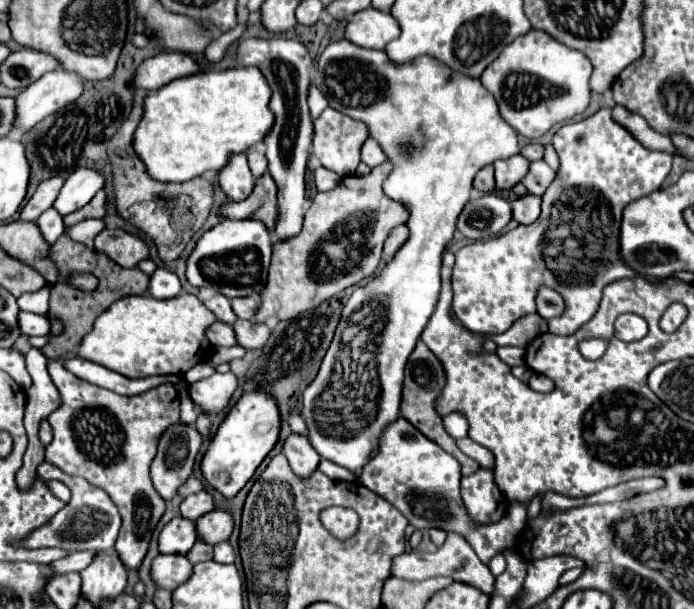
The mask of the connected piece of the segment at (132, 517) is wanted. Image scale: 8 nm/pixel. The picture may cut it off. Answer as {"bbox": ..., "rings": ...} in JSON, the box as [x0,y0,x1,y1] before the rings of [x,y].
{"bbox":[45,359,179,571],"rings":[[[63,359],[49,361],[49,375],[63,403],[47,419],[53,429],[53,441],[45,449],[45,461],[67,475],[85,477],[117,503],[123,525],[115,551],[127,569],[137,571],[147,555],[151,533],[165,513],[165,501],[151,483],[149,465],[155,457],[159,435],[179,419],[179,393],[171,385],[159,385],[135,397],[117,395],[75,377],[65,369]]]}

